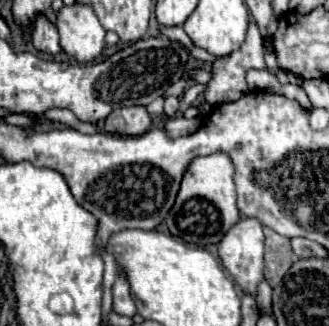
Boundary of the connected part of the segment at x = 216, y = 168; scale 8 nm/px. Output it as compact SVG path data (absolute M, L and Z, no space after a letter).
M224 152L196 156L188 164L188 170L184 172L184 178L180 182L180 190L176 194L176 202L164 220L170 234L196 246L210 246L218 244L228 228L232 228L238 220L240 212L236 208L234 164L230 156Z

